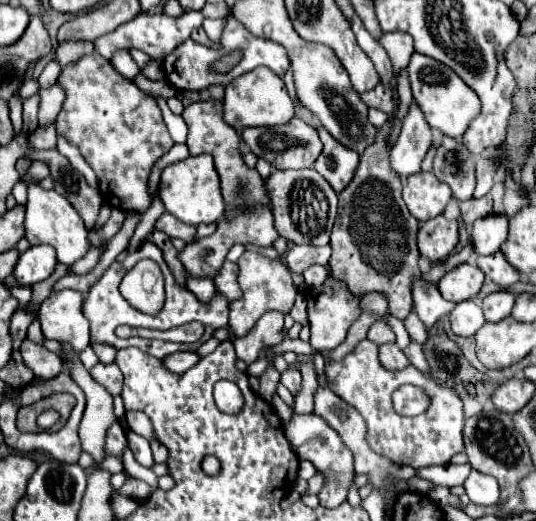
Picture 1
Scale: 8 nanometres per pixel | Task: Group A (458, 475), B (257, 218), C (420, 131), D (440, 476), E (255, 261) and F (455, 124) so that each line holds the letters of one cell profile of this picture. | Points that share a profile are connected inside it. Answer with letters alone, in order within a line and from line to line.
A D
B
C
E
F

